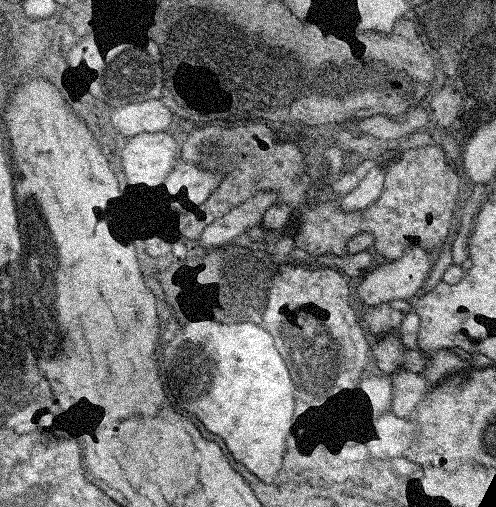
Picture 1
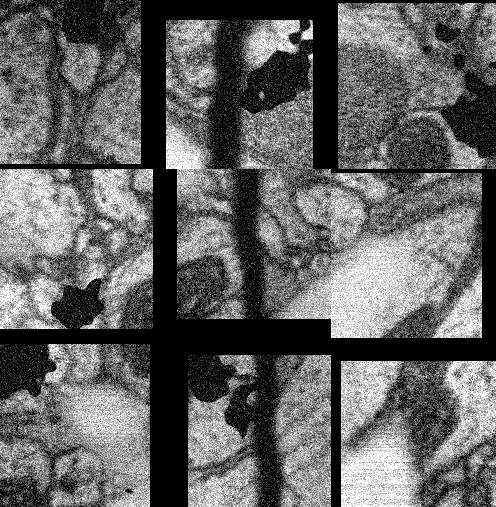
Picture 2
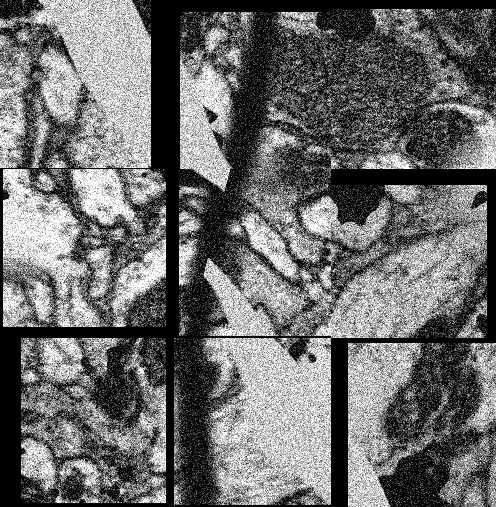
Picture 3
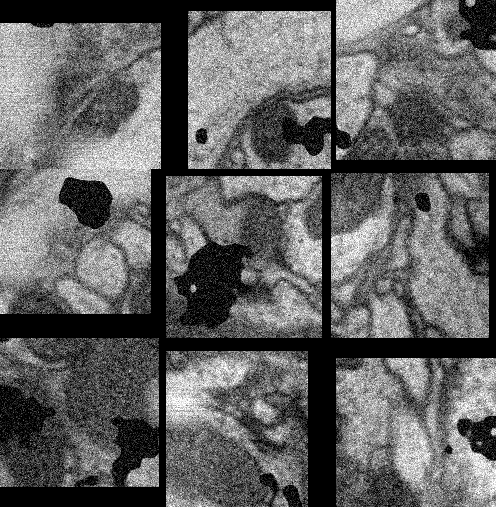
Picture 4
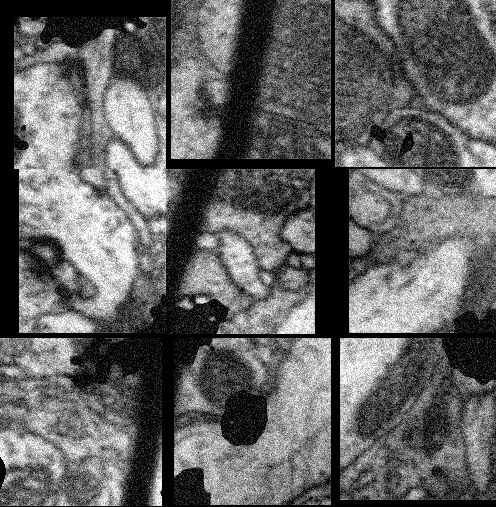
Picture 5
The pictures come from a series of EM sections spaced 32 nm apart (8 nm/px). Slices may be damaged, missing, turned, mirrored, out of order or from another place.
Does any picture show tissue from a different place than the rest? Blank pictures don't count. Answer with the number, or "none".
none

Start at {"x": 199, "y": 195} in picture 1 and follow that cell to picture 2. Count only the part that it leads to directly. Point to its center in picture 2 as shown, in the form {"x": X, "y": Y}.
{"x": 320, "y": 204}

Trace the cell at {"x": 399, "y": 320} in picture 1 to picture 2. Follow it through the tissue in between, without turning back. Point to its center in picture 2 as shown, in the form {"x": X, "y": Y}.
{"x": 117, "y": 240}

